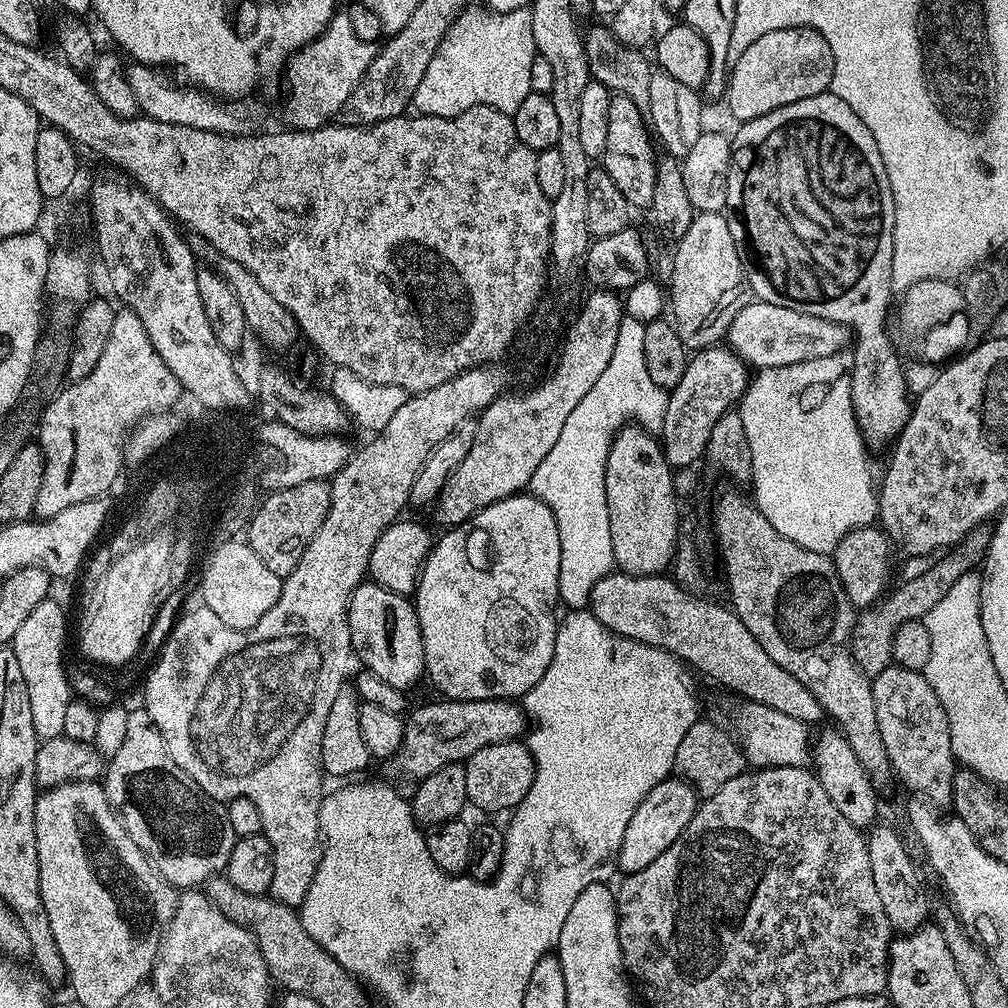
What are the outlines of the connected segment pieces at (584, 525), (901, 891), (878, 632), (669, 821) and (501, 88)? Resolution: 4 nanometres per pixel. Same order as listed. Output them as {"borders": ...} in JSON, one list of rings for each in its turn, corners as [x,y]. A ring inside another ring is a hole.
{"borders":[[[[625,315],[618,326],[618,340],[614,342],[614,354],[602,370],[602,378],[594,382],[594,390],[574,406],[570,418],[566,418],[566,426],[562,426],[562,434],[558,434],[558,442],[550,449],[550,454],[542,458],[538,470],[534,470],[534,478],[530,485],[531,495],[536,496],[554,514],[554,522],[558,522],[558,538],[562,546],[562,562],[558,574],[559,601],[572,608],[585,607],[589,594],[600,581],[600,577],[609,576],[614,570],[614,545],[610,543],[610,510],[606,506],[606,486],[604,485],[604,471],[606,458],[610,454],[612,439],[621,428],[629,422],[635,422],[639,427],[653,434],[659,433],[664,427],[666,402],[668,392],[659,388],[646,374],[646,358],[644,357],[644,343],[646,330],[644,324]]],[[[877,822],[872,825],[870,831],[867,833],[866,836],[868,842],[868,853],[870,854],[870,870],[874,873],[874,887],[878,890],[878,898],[882,901],[882,910],[886,910],[886,918],[890,922],[890,926],[894,929],[897,933],[900,934],[907,934],[909,932],[917,932],[918,929],[925,927],[926,921],[924,920],[927,918],[929,919],[930,916],[930,908],[928,912],[928,900],[924,897],[924,880],[922,877],[916,873],[916,864],[912,861],[912,856],[908,853],[908,848],[904,845],[904,840],[902,837],[899,836],[898,833],[895,832],[894,829],[891,828],[888,824],[883,824],[883,822]]],[[[981,526],[975,528],[966,538],[955,545],[951,550],[945,551],[937,564],[929,566],[925,572],[920,572],[917,576],[909,578],[905,584],[900,584],[881,601],[871,608],[863,609],[856,617],[856,625],[853,628],[850,641],[850,651],[853,658],[863,672],[874,679],[883,670],[891,667],[893,663],[893,642],[896,640],[896,632],[908,621],[923,619],[926,613],[934,608],[935,603],[939,603],[946,590],[962,578],[962,574],[973,571],[988,555],[988,547],[992,541],[992,528]]],[[[669,778],[658,782],[658,786],[642,798],[638,810],[634,810],[634,818],[630,818],[630,826],[626,826],[626,838],[622,838],[620,847],[619,871],[627,874],[646,870],[646,866],[650,866],[650,862],[665,852],[686,826],[690,826],[690,818],[694,818],[697,807],[698,793],[687,780]]],[[[469,6],[449,26],[433,60],[426,67],[418,88],[414,90],[411,103],[416,105],[421,116],[450,118],[479,104],[509,114],[514,113],[522,103],[522,98],[526,98],[526,94],[533,92],[530,86],[530,66],[534,66],[536,55],[538,53],[534,46],[532,13],[528,8],[513,12],[489,12],[484,6],[480,8]]]]}

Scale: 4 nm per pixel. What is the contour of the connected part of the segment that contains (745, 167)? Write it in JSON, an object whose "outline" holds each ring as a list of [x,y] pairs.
{"outline":[[[831,92],[814,94],[814,98],[802,98],[802,102],[790,102],[786,106],[778,106],[778,110],[770,110],[770,114],[762,114],[753,120],[743,121],[736,133],[731,133],[732,153],[730,154],[730,174],[726,190],[726,215],[730,234],[734,234],[734,246],[738,246],[740,261],[748,279],[749,289],[757,300],[765,300],[774,306],[786,306],[790,310],[798,310],[802,314],[810,314],[814,318],[824,318],[830,322],[845,324],[854,337],[851,349],[852,381],[850,382],[850,398],[854,406],[856,421],[860,433],[869,445],[887,445],[895,441],[906,426],[908,416],[912,412],[913,401],[908,400],[910,389],[905,365],[900,365],[900,356],[884,329],[884,319],[889,319],[890,309],[894,304],[892,287],[892,251],[894,250],[894,198],[890,190],[890,178],[886,178],[886,166],[882,166],[882,154],[878,154],[878,145],[874,142],[874,134],[866,130],[862,118]]]}

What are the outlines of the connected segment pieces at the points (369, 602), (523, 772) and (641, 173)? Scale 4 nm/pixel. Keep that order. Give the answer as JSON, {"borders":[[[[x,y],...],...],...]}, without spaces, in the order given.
{"borders":[[[[361,582],[354,590],[348,607],[348,625],[350,626],[350,642],[357,661],[361,660],[363,667],[369,672],[378,674],[382,682],[390,682],[390,686],[408,690],[411,684],[416,684],[425,675],[424,647],[422,646],[422,630],[418,626],[418,614],[415,603],[407,596],[386,590],[380,584]]],[[[520,740],[498,742],[494,746],[482,746],[478,754],[463,761],[466,770],[466,794],[469,805],[484,812],[504,812],[519,808],[522,798],[530,790],[536,773],[536,763],[527,743]]],[[[621,94],[613,95],[610,102],[610,127],[606,133],[606,150],[602,157],[602,167],[614,178],[622,198],[626,198],[633,209],[647,209],[654,198],[654,178],[658,152],[652,149],[653,137],[650,135],[646,116],[630,98]]]]}

